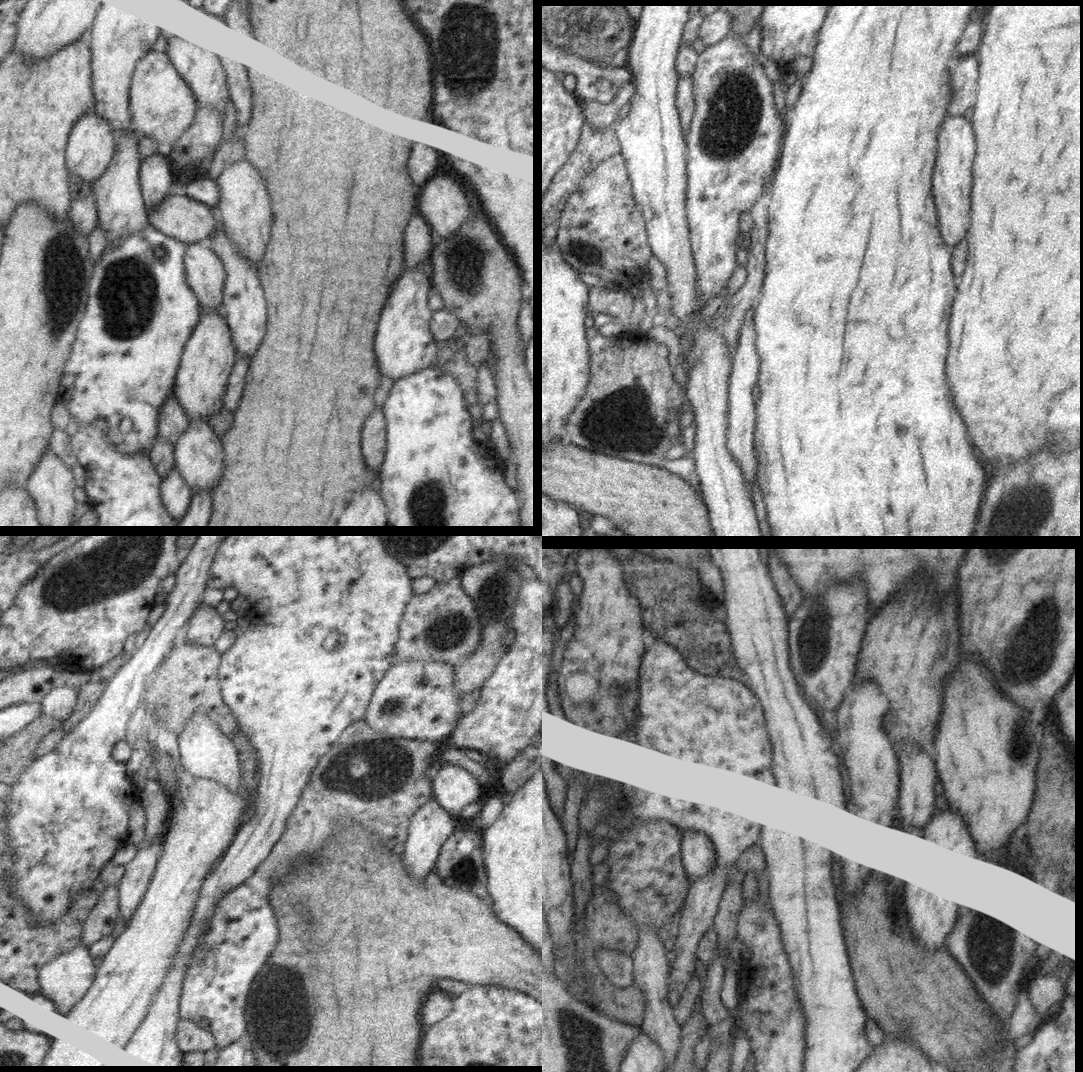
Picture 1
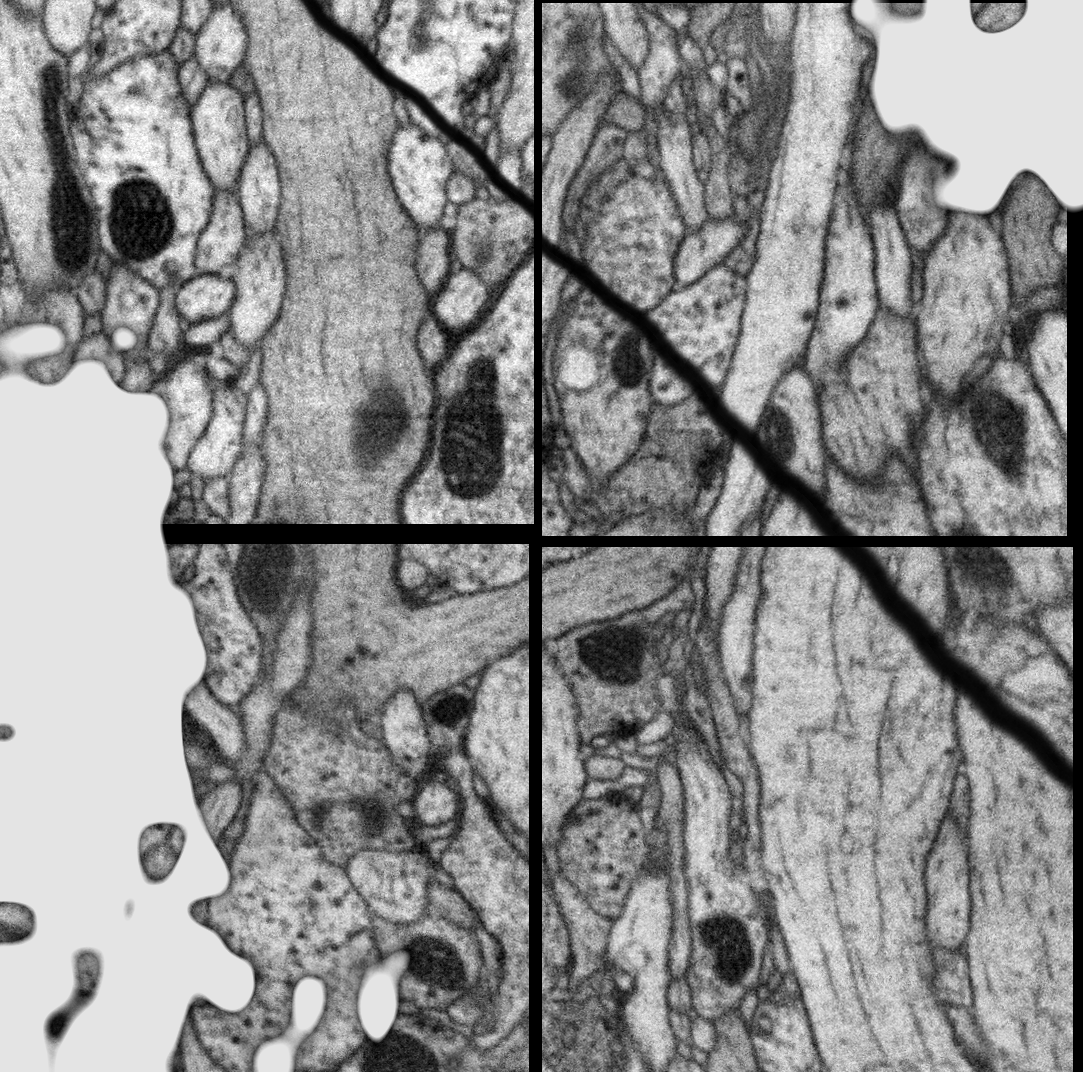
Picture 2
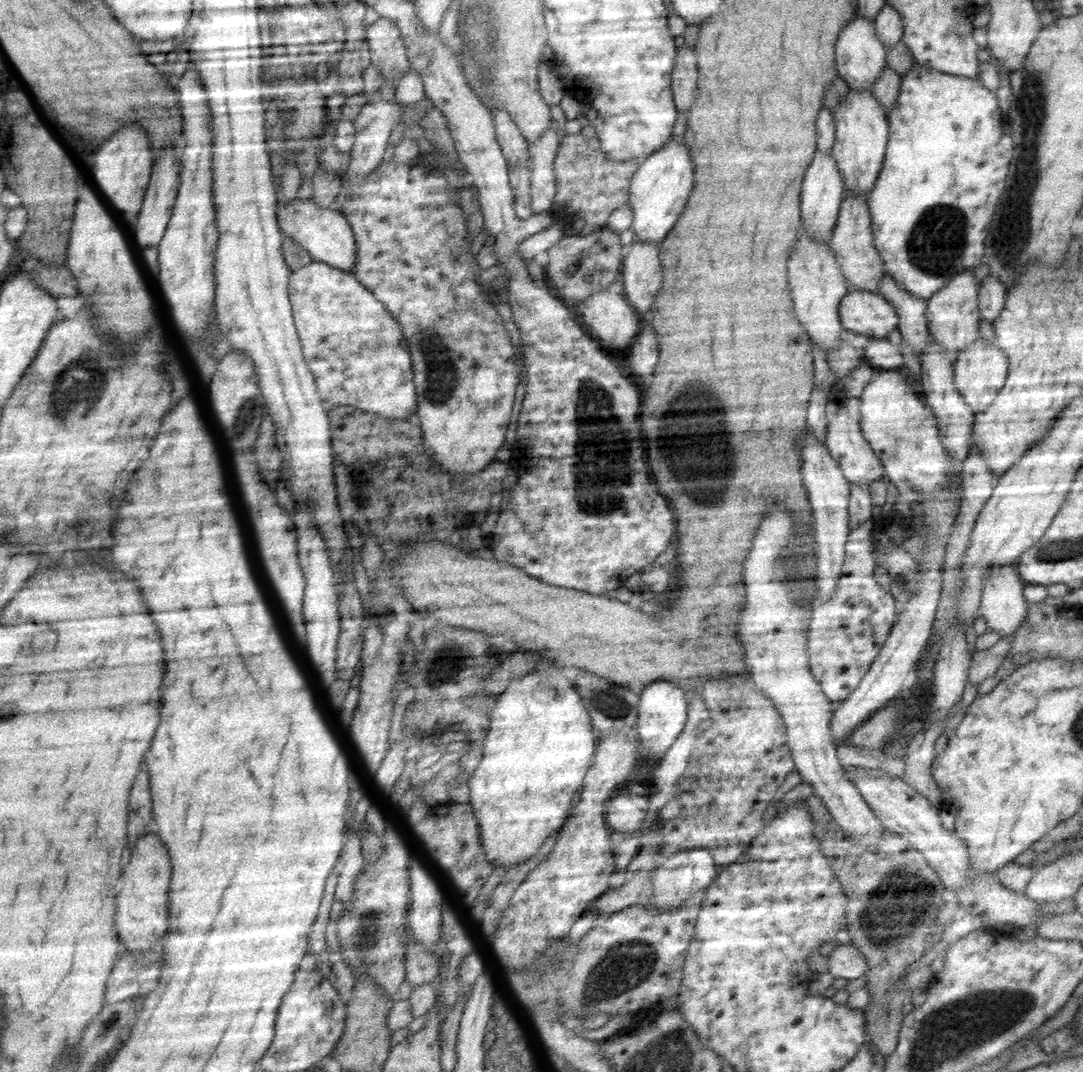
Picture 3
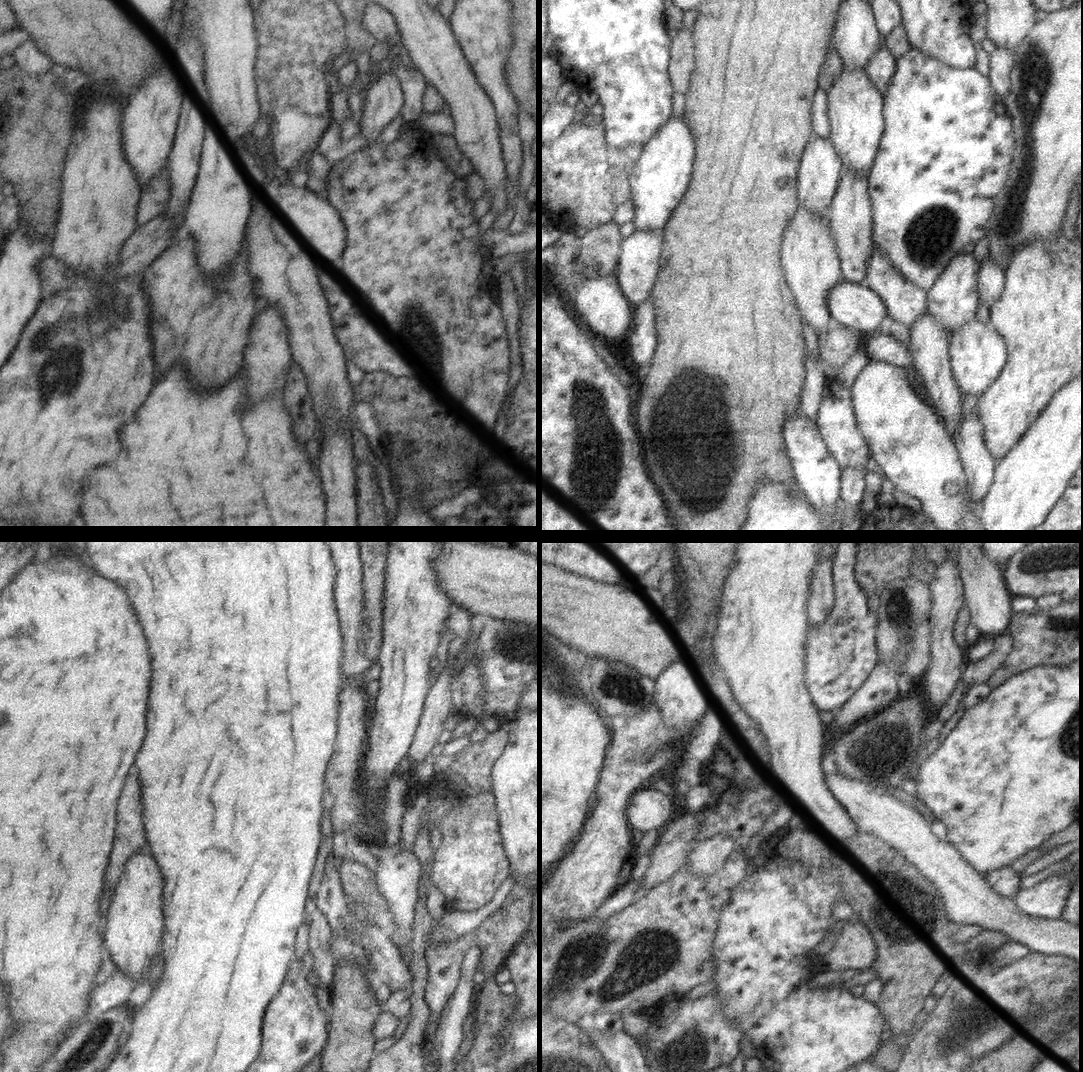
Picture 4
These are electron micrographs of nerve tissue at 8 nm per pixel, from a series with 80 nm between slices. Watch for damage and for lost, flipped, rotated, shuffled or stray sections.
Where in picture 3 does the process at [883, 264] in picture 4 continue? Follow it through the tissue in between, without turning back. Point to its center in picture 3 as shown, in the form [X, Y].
[912, 326]

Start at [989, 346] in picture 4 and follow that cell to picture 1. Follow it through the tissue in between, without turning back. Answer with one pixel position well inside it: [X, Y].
[91, 144]

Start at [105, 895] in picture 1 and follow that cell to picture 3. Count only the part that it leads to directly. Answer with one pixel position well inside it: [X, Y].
[984, 663]

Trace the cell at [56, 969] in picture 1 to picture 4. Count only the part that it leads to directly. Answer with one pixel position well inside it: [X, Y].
[916, 453]

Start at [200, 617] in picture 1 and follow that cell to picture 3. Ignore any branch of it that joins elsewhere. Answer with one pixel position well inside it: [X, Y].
[848, 963]

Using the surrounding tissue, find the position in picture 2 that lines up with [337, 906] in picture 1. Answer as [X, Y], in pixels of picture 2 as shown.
[320, 680]

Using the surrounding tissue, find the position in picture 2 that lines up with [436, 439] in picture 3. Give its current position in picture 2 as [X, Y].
[631, 421]

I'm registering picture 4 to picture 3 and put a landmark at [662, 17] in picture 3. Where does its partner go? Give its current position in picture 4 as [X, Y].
[661, 11]

